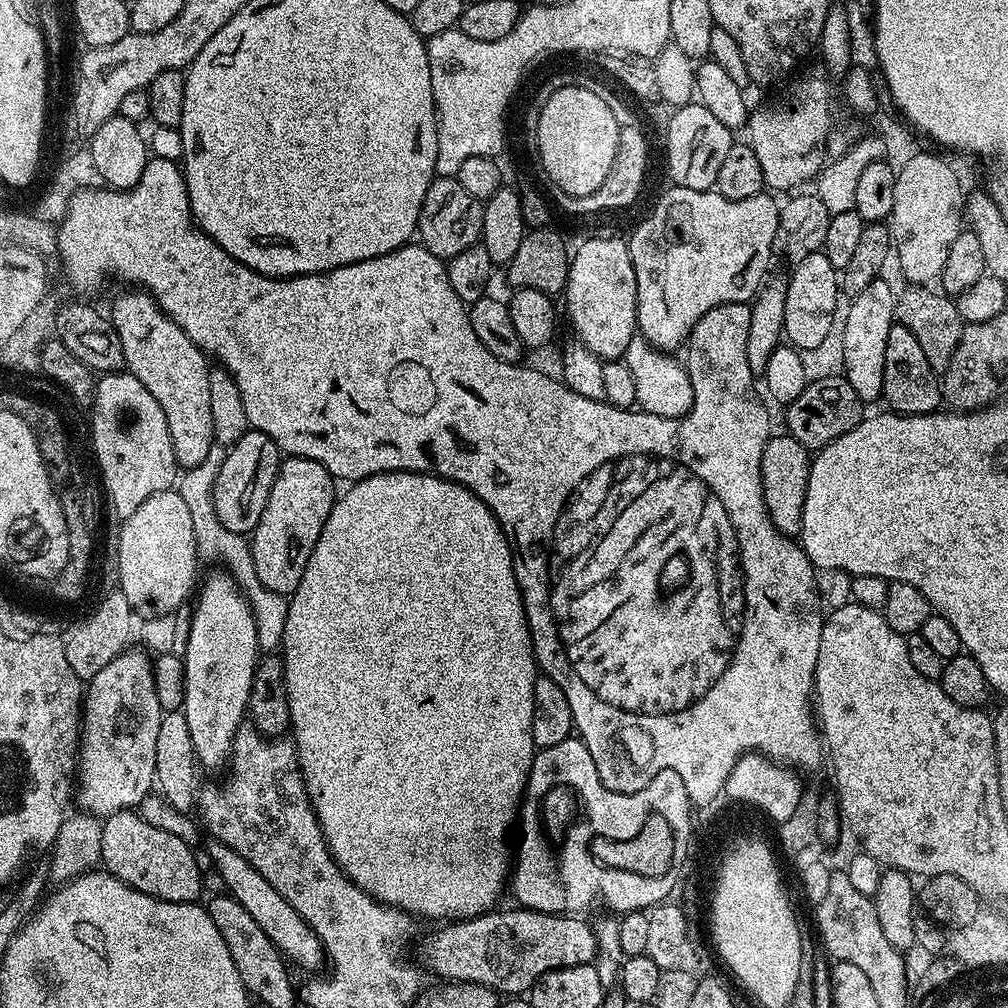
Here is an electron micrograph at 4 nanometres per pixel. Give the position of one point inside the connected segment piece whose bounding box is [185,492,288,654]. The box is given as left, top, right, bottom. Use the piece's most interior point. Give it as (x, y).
(213, 542)

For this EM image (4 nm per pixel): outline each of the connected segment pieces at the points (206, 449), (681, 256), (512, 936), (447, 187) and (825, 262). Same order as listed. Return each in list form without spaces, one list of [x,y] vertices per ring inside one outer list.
[[[124,290],[112,304],[110,319],[122,338],[124,368],[150,390],[170,428],[174,458],[181,469],[200,468],[214,449],[214,418],[210,415],[209,357],[143,290]]]
[[[669,187],[669,192],[657,202],[652,208],[652,213],[637,226],[632,232],[632,237],[627,237],[630,258],[633,260],[634,275],[637,279],[637,322],[636,326],[639,335],[645,339],[656,349],[665,353],[675,353],[675,348],[687,341],[689,334],[694,330],[694,326],[698,322],[698,318],[702,318],[702,314],[706,314],[706,310],[714,310],[714,306],[722,306],[723,304],[742,304],[751,301],[757,292],[765,283],[768,275],[768,263],[772,260],[772,247],[776,244],[776,236],[780,229],[780,207],[779,203],[771,200],[771,195],[761,194],[754,198],[742,198],[741,200],[731,200],[720,195],[715,190],[707,192],[699,192],[698,190],[690,190],[689,188]]]
[[[523,906],[508,908],[505,912],[489,910],[471,918],[460,918],[457,924],[436,932],[420,948],[419,963],[429,968],[444,982],[481,984],[497,994],[524,994],[536,985],[548,972],[592,964],[596,959],[596,933],[579,915],[538,912]]]
[[[441,176],[432,181],[432,185],[426,190],[426,198],[422,198],[419,243],[424,245],[424,251],[429,252],[433,258],[441,262],[452,260],[462,254],[462,250],[480,240],[483,217],[484,206],[481,201],[466,194],[466,190],[462,190],[455,178]]]
[[[824,251],[805,252],[800,258],[793,266],[792,273],[786,276],[783,335],[791,347],[808,354],[827,342],[832,332],[832,323],[838,320],[836,299],[841,299],[842,293],[838,270],[830,266],[830,258],[826,258]]]

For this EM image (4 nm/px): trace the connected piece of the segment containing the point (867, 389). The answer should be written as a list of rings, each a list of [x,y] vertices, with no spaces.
[[[881,278],[870,282],[862,294],[851,297],[847,301],[848,313],[843,313],[844,337],[840,340],[840,348],[844,351],[844,369],[842,375],[854,388],[858,398],[870,406],[879,401],[884,394],[882,386],[882,370],[886,366],[886,338],[890,335],[890,326],[896,320],[897,293]]]

